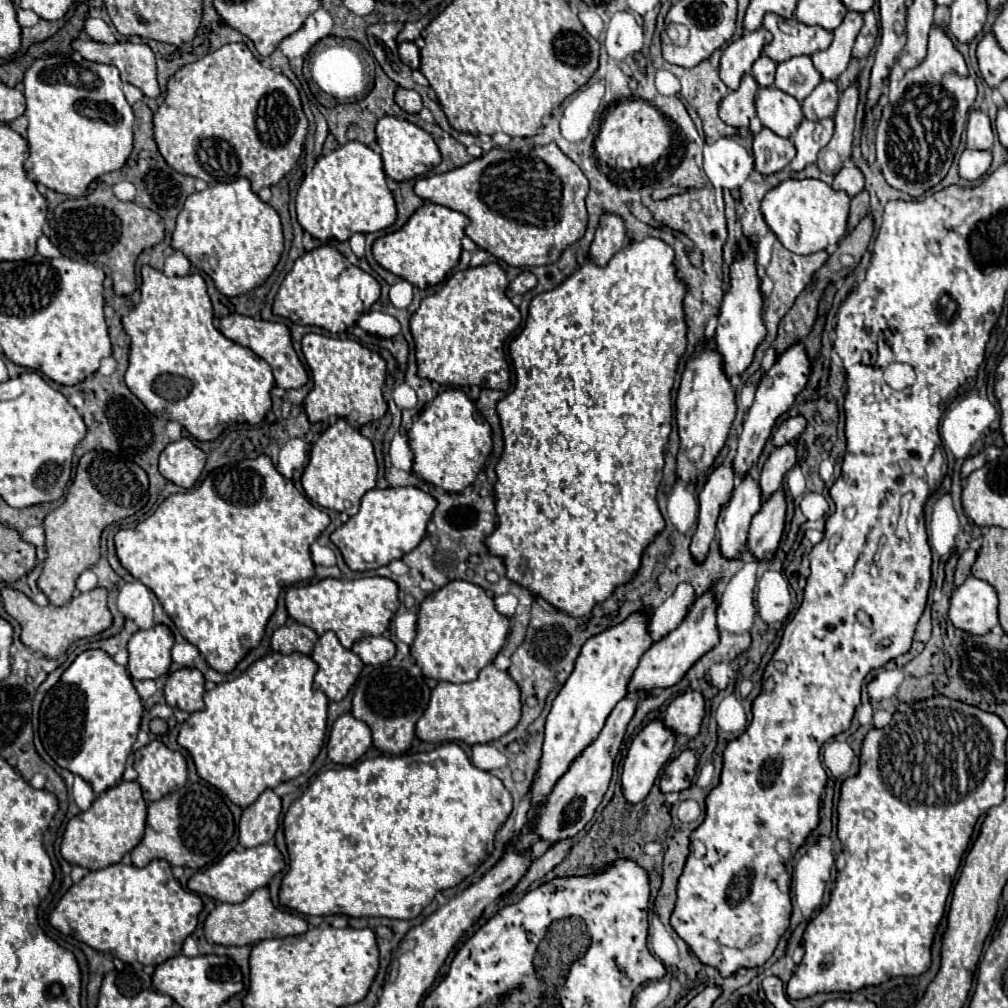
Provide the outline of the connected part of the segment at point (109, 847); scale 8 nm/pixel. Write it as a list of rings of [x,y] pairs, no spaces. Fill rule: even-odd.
[[[120,781],[118,785],[100,793],[100,797],[94,799],[88,811],[82,811],[68,821],[60,853],[72,865],[80,865],[90,871],[104,869],[108,865],[118,863],[124,857],[124,853],[132,851],[140,843],[144,827],[146,827],[146,801],[142,799],[140,785],[136,781],[132,783]]]

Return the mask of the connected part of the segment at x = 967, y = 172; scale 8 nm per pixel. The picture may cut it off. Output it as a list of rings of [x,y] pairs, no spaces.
[[[964,149],[958,161],[960,167],[960,177],[962,179],[978,179],[980,175],[984,175],[988,171],[992,163],[992,151],[972,151],[972,149]]]

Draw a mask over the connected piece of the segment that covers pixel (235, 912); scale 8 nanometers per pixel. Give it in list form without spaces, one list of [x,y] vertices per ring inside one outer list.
[[[266,887],[256,889],[246,901],[242,901],[238,905],[216,903],[214,911],[210,911],[204,921],[204,935],[210,945],[254,945],[264,939],[300,935],[306,929],[308,929],[308,925],[298,913],[284,911],[284,909],[278,909],[272,905],[270,893]]]

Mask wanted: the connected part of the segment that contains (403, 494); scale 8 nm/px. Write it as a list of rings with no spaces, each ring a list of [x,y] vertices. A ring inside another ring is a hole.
[[[416,487],[370,489],[360,503],[360,511],[338,527],[330,539],[340,549],[352,571],[370,571],[408,555],[424,537],[426,525],[436,509],[436,499]]]

